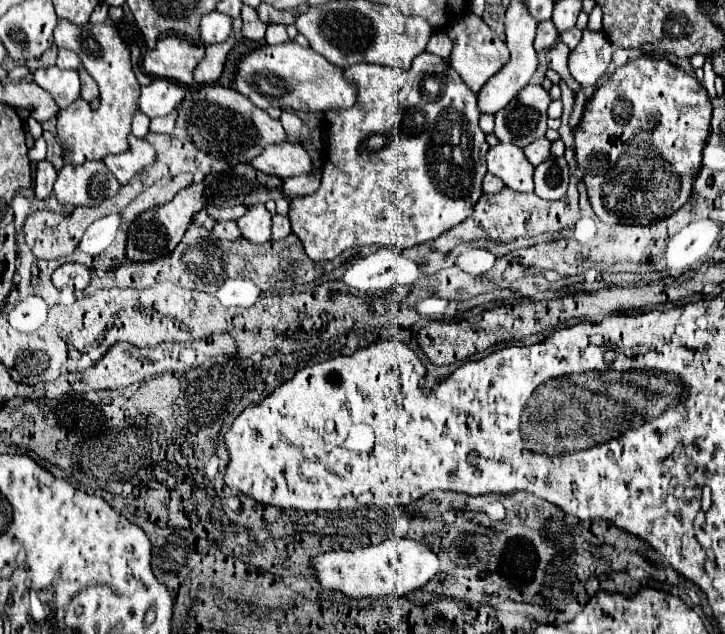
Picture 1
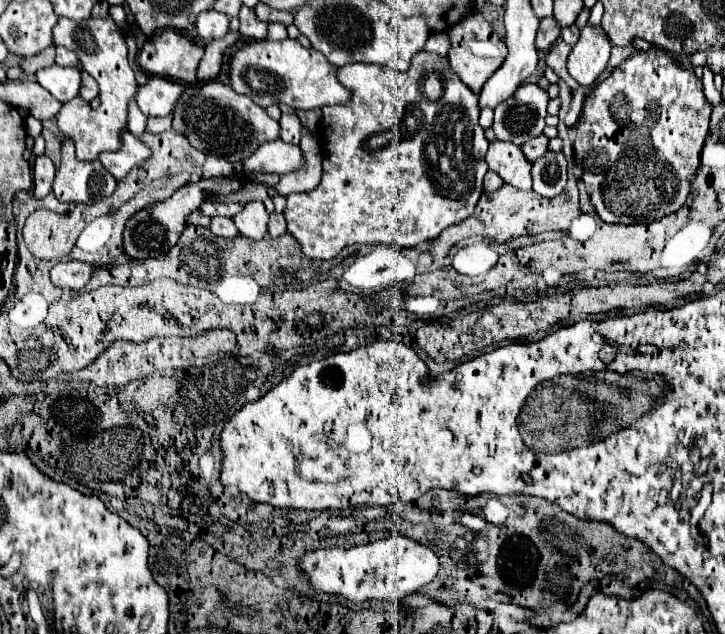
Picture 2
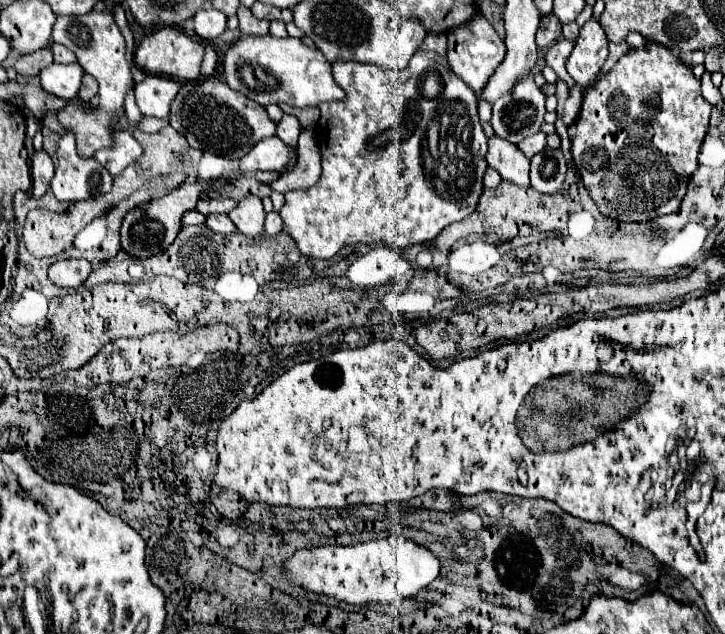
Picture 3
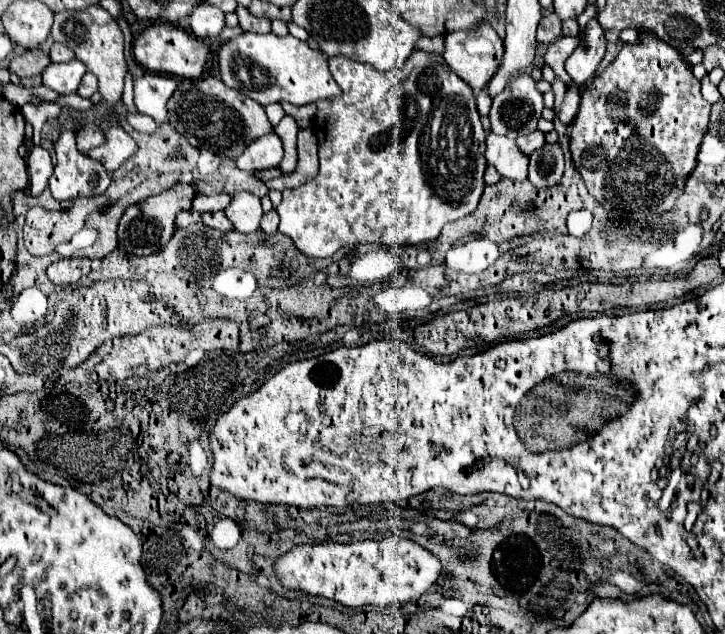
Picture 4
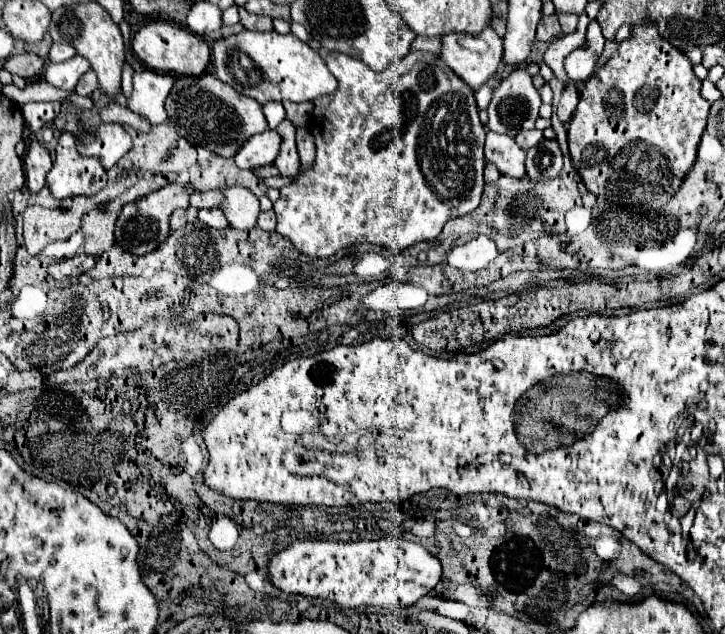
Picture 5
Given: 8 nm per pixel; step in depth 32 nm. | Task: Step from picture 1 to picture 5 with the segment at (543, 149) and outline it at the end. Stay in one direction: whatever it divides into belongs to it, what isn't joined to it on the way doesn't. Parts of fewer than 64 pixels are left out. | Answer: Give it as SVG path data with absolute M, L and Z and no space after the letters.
M530 130L530 132L520 132L516 136L516 144L526 152L528 148L536 148L536 144L540 144L540 140L544 140L542 132L540 130Z

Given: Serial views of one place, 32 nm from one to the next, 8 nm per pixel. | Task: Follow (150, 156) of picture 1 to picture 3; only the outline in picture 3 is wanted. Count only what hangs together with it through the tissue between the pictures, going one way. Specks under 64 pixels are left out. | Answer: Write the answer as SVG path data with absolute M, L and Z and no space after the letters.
M116 130L116 146L114 148L106 148L106 150L98 150L96 152L96 160L112 174L112 176L120 176L120 172L124 172L124 168L128 168L130 164L134 164L142 154L144 148L142 144L126 130Z

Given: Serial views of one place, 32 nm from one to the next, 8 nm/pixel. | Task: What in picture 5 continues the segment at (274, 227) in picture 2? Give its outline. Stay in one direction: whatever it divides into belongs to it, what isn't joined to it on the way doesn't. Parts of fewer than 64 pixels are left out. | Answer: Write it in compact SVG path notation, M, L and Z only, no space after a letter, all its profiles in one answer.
M272 210L260 212L260 216L258 216L258 228L266 230L266 232L274 232L276 230L276 214Z

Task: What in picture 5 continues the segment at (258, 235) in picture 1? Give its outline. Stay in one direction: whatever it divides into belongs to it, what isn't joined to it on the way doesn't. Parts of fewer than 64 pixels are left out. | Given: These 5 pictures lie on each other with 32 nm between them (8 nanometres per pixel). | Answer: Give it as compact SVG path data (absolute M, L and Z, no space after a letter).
M242 186L224 188L222 194L226 196L222 204L222 212L226 214L230 226L236 230L244 230L244 232L250 232L252 228L256 228L258 214L260 214L258 198Z

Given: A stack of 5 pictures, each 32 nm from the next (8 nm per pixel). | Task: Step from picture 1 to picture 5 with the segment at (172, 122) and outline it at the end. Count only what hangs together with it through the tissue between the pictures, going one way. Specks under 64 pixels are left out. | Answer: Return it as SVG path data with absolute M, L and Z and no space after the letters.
M115 102L109 103L100 110L100 118L105 123L129 124L132 128L140 130L140 132L150 132L150 130L154 128L154 126L148 124L142 116L136 116L134 112Z

